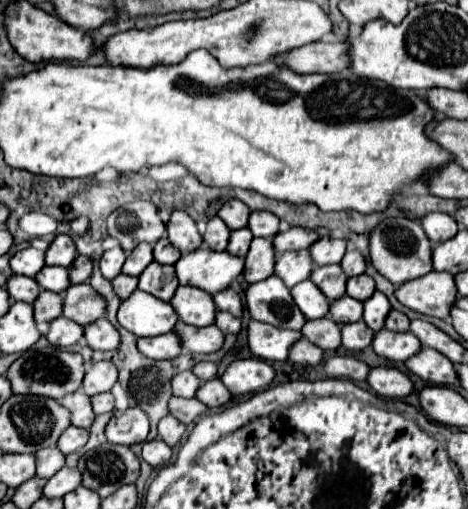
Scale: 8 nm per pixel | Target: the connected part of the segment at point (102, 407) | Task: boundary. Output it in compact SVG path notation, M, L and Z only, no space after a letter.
M99 393L99 395L95 395L91 401L93 401L93 411L95 411L97 415L109 413L109 411L113 411L113 407L115 407L115 399L113 399L111 393Z

